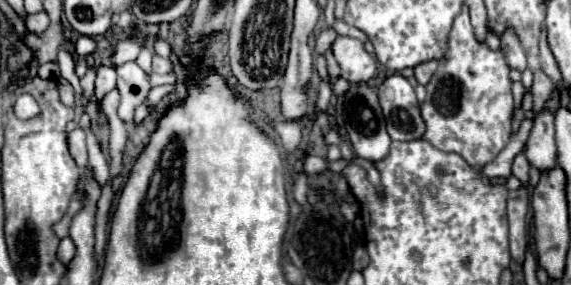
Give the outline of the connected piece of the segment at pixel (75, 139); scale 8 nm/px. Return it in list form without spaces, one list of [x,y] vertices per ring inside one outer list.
[[[75,129],[69,133],[69,153],[79,167],[87,165],[87,145],[85,145],[85,131]]]

